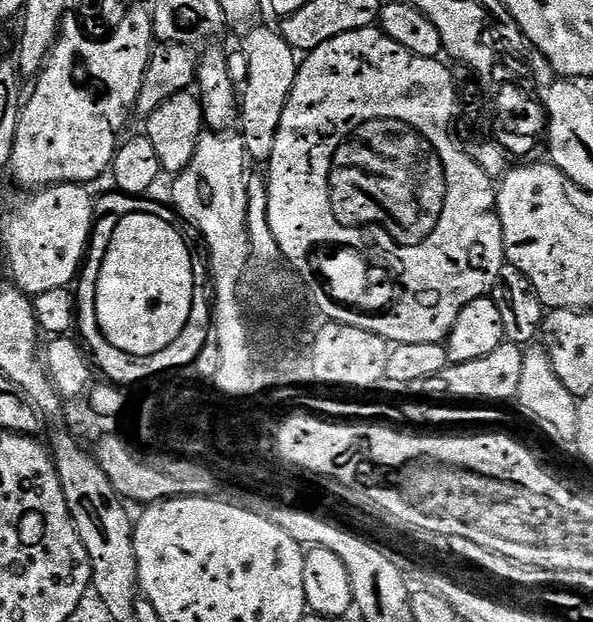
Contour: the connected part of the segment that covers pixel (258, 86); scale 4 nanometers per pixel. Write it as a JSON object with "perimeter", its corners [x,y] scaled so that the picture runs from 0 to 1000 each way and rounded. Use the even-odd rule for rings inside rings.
{"perimeter":[[[428,42],[408,61],[405,80],[417,92],[418,122],[411,150],[405,158],[400,207],[415,252],[423,262],[454,262],[459,238],[465,238],[465,212],[472,206],[472,186],[486,167],[486,154],[499,135],[506,105],[504,88],[477,64],[467,47],[454,48],[449,42]],[[415,146],[415,151],[413,151]]]}

